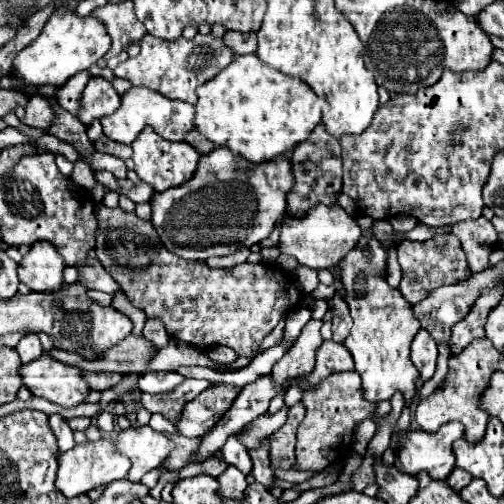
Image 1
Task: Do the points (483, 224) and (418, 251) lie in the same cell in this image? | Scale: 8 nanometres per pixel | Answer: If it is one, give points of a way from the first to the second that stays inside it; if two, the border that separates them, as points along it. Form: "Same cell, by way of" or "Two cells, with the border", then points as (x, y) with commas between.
Two cells, with the border (450, 234), (454, 235), (456, 239), (459, 239), (461, 241), (461, 246), (463, 247), (463, 252), (465, 253), (467, 259), (467, 266), (470, 275)

